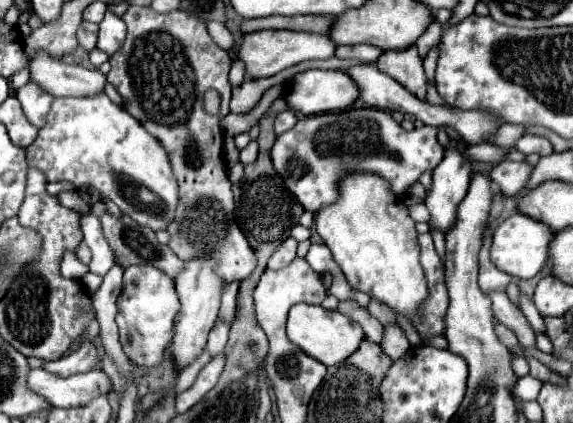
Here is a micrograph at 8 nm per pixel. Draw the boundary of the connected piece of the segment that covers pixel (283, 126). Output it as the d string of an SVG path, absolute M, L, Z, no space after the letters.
M286 109L284 113L278 113L278 117L276 117L276 121L274 121L274 131L276 131L276 135L292 129L292 127L296 125L296 121L298 121L298 117L296 117L296 113L294 113L292 109Z

